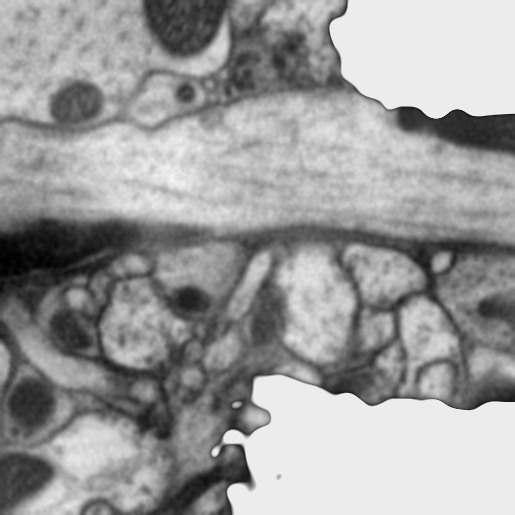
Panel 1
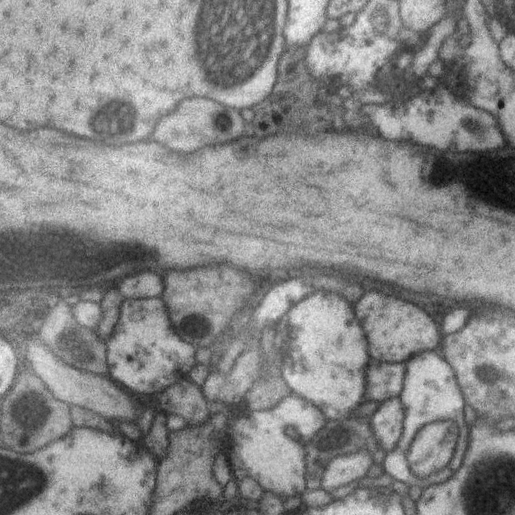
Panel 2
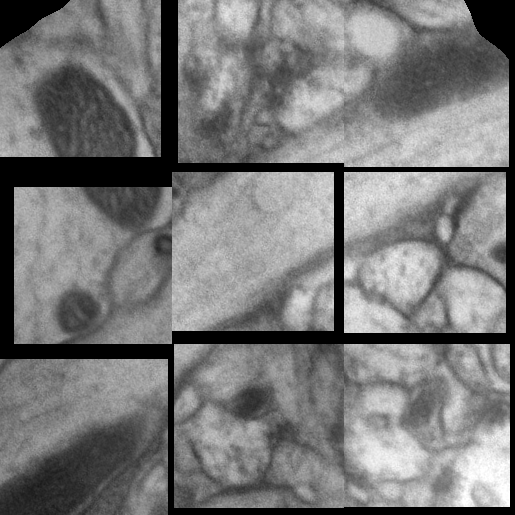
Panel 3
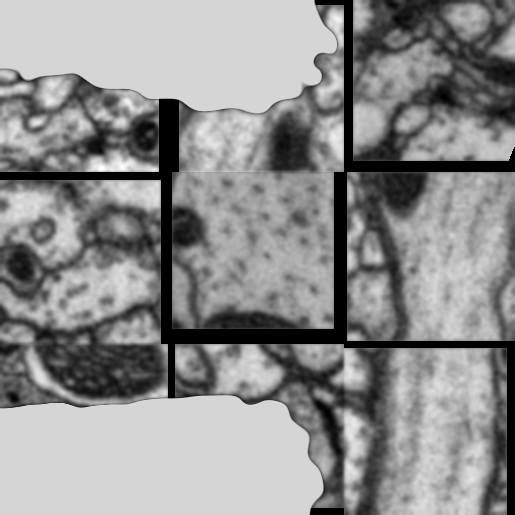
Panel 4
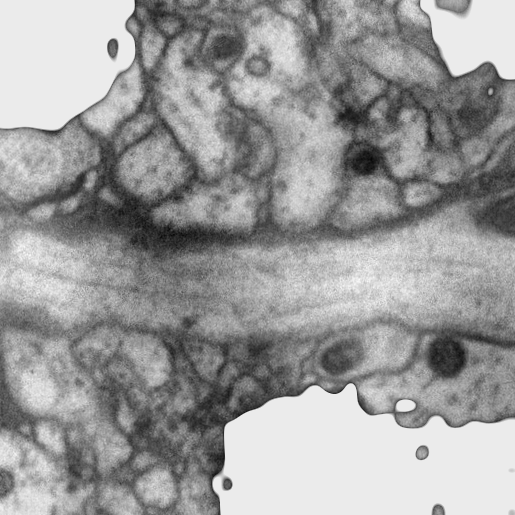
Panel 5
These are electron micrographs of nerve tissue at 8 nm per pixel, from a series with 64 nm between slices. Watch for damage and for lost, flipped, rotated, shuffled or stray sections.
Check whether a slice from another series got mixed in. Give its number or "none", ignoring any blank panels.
none

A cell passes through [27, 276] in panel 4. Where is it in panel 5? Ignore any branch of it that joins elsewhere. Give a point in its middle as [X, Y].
[223, 45]

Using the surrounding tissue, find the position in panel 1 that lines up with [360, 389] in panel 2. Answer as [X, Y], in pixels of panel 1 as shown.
[355, 341]

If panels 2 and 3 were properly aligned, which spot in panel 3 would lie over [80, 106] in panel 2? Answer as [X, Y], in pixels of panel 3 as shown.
[42, 321]

